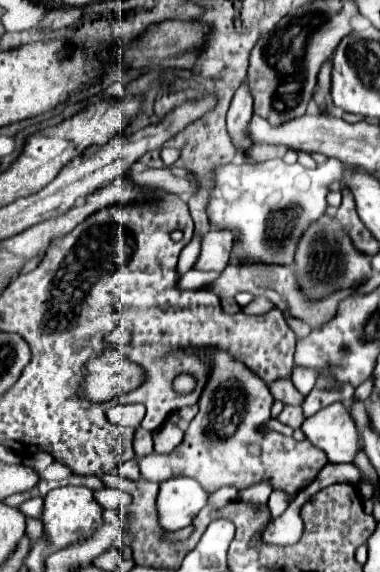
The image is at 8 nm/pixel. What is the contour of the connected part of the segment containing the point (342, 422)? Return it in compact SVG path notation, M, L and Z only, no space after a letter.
M336 402L302 422L306 438L326 452L330 462L352 462L358 452L358 432L344 404Z

